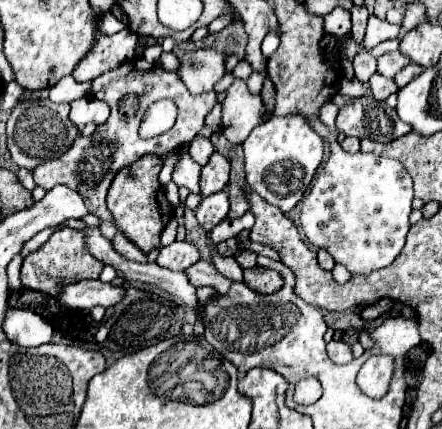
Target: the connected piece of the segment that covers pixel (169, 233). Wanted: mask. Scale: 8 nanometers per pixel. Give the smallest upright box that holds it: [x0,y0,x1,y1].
[162,218,178,246]

